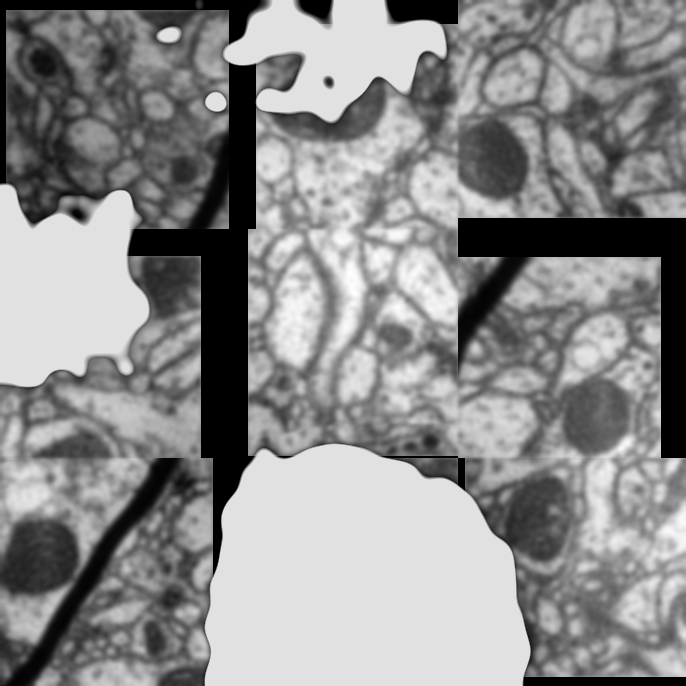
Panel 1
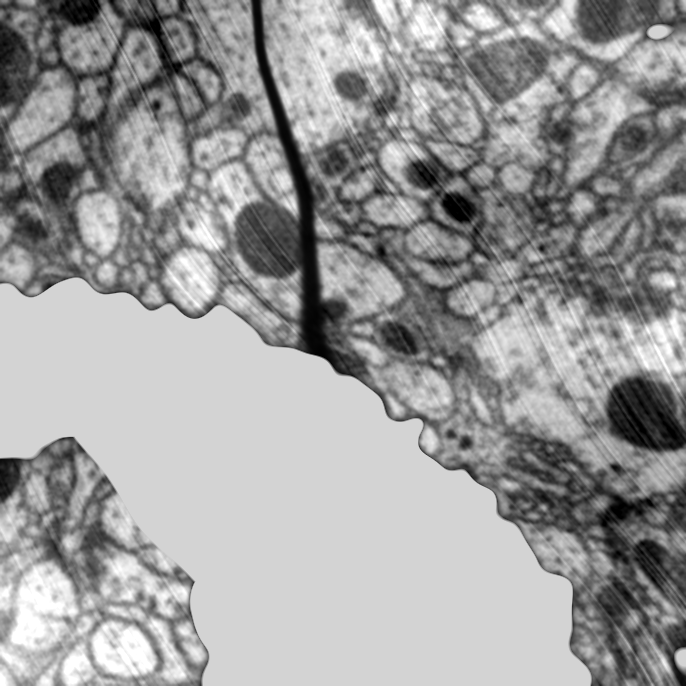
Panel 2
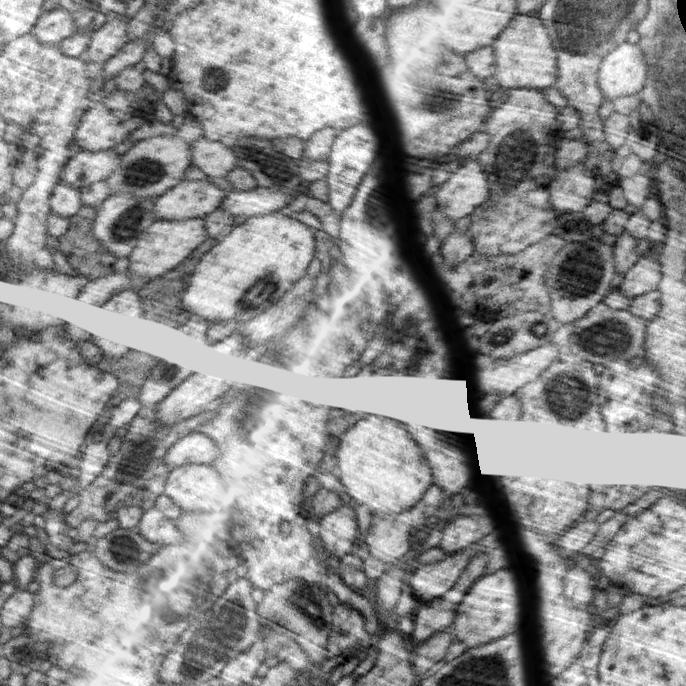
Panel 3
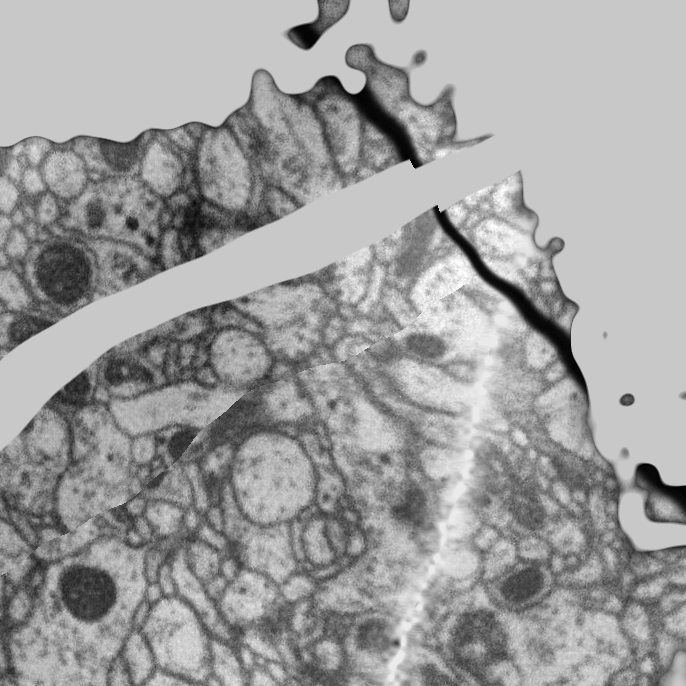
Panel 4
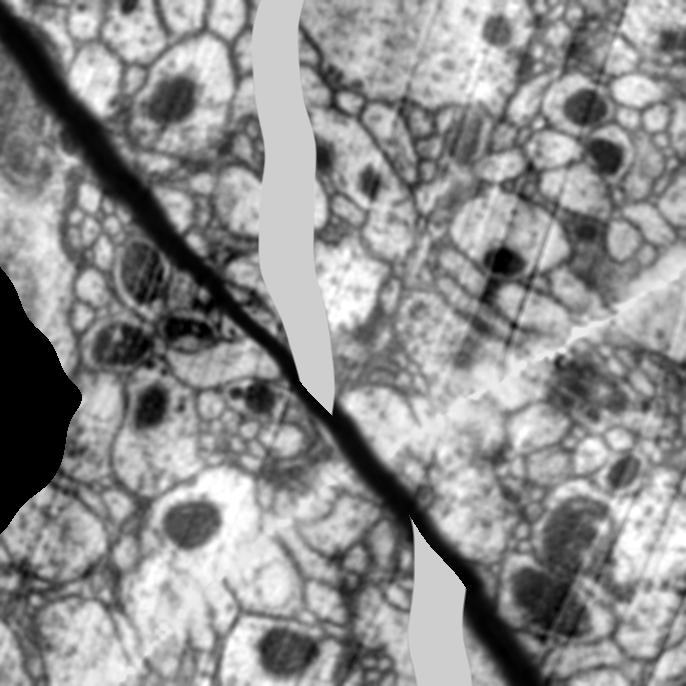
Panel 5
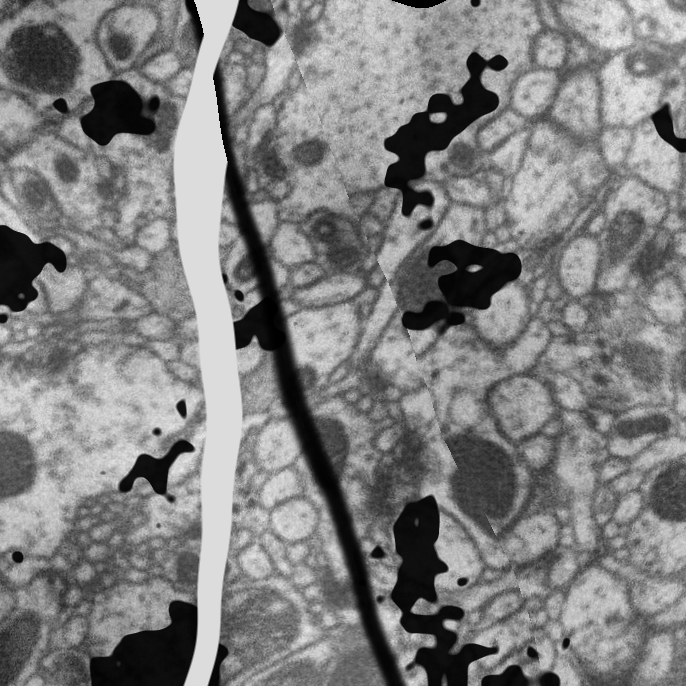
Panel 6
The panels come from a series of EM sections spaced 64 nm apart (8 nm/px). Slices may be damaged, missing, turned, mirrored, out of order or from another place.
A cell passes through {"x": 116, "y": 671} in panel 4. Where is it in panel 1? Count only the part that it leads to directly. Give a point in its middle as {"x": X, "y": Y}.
{"x": 557, "y": 99}

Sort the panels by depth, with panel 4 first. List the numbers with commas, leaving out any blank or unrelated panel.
4, 5, 3, 6, 2, 1

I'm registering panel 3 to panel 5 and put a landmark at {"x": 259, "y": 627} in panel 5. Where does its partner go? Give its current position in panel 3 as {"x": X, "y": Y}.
{"x": 504, "y": 650}

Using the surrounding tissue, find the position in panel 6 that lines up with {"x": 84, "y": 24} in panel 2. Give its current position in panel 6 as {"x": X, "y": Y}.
{"x": 641, "y": 77}

